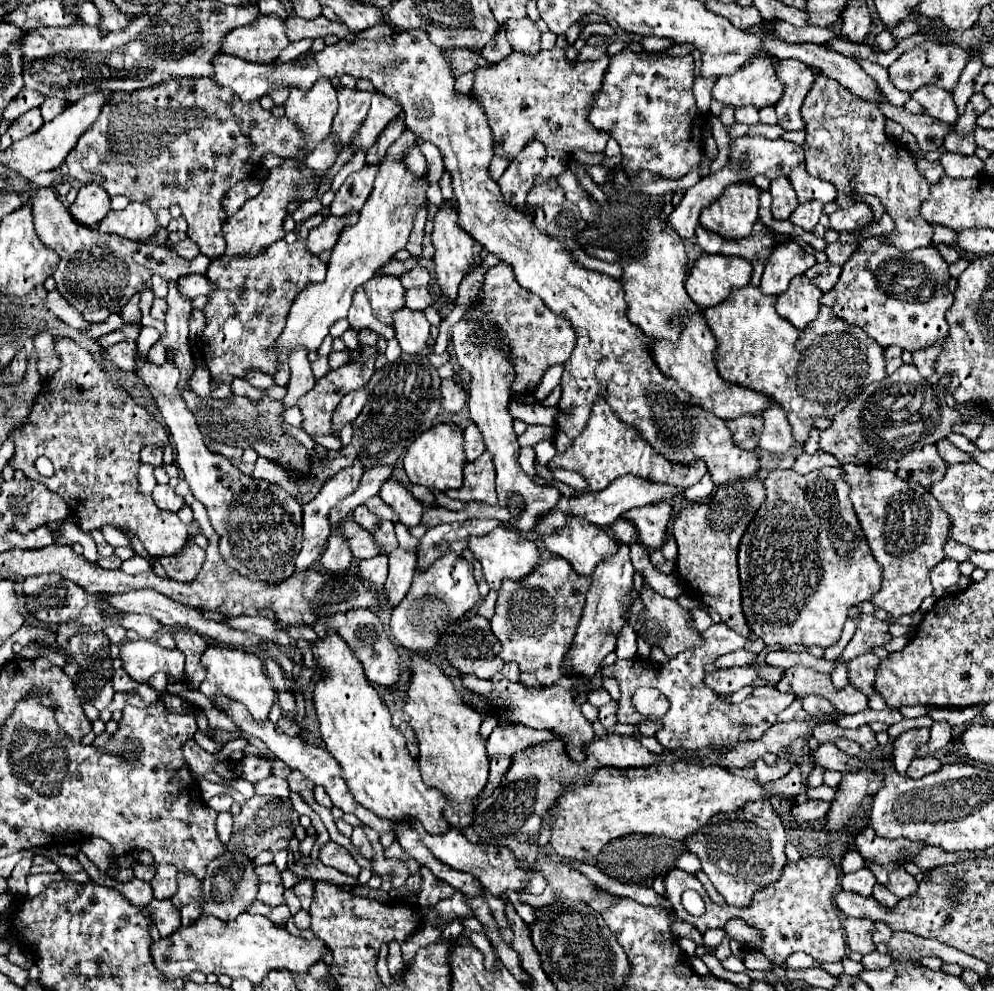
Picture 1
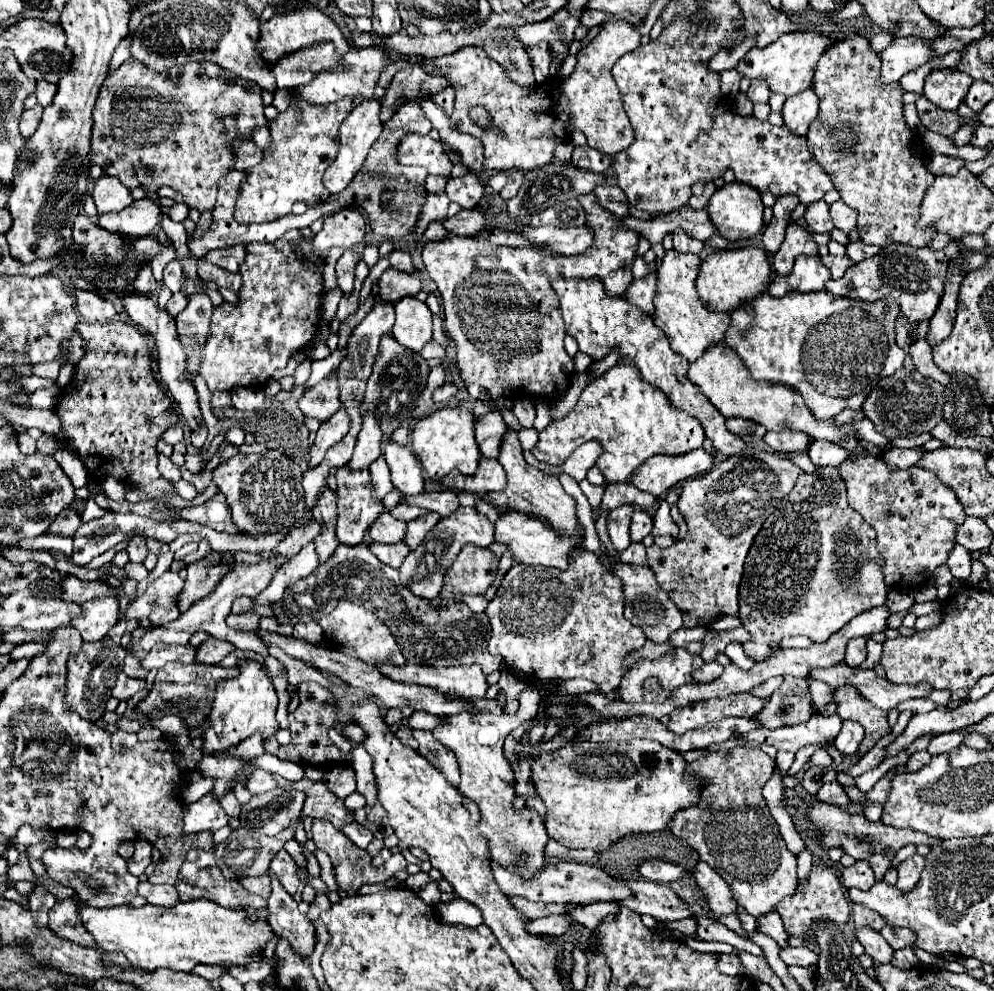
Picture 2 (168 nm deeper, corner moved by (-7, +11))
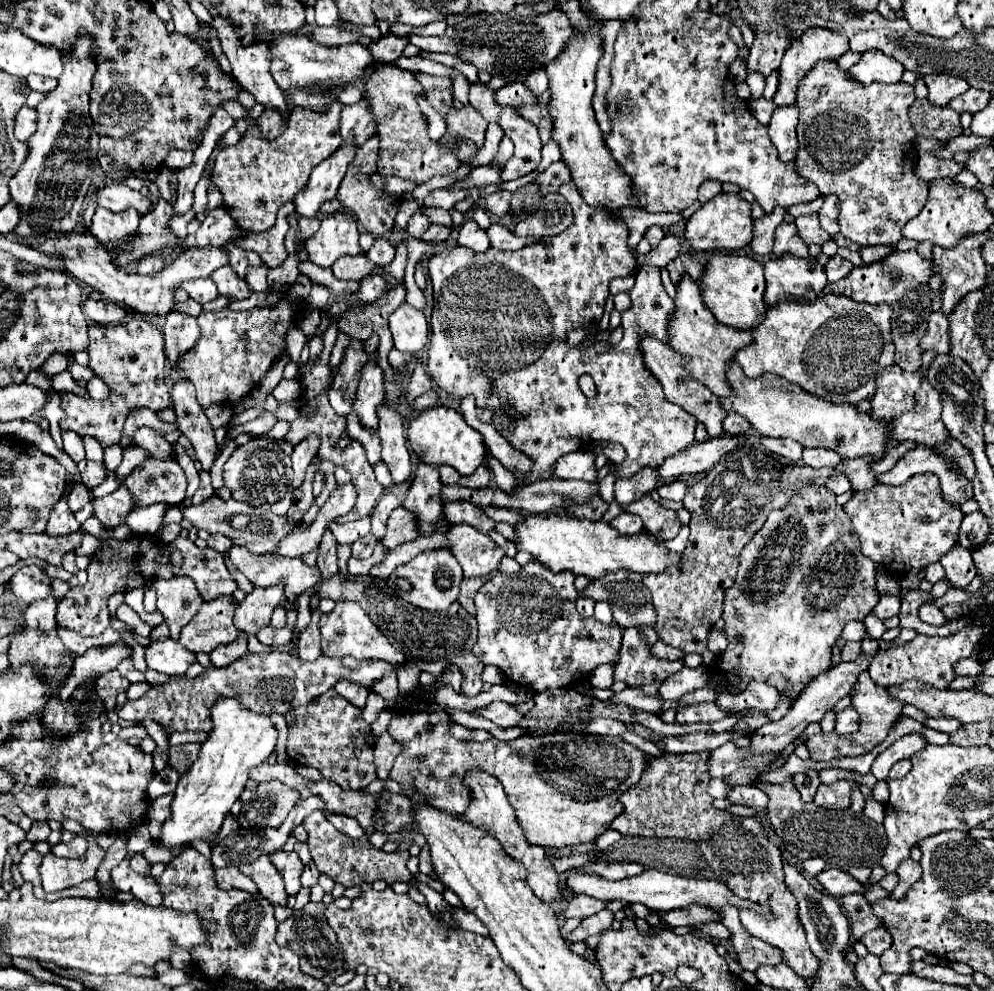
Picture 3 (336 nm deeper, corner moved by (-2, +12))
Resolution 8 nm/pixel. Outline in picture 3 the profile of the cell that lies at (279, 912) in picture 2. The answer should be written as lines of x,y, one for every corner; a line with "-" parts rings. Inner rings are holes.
260,855
256,861
248,863
248,865
240,865
238,867
244,875
248,875
258,891
272,903
272,905
286,905
286,889
284,889
284,881
282,875
276,871
276,867
270,863
268,855

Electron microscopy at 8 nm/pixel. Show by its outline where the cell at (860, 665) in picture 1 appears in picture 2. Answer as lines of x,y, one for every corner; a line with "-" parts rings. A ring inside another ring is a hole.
853,638
847,644
847,654
845,654
845,662
849,666
861,666
867,658
867,650
865,650
865,642
867,638

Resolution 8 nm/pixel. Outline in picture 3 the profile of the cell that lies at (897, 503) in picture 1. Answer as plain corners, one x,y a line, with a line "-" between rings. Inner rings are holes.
932,473
916,475
898,487
876,483
870,491
854,491
844,511
860,537
862,553
874,563
884,563
884,567
898,573
924,569
940,561
956,545
964,517
960,505
944,501
938,477

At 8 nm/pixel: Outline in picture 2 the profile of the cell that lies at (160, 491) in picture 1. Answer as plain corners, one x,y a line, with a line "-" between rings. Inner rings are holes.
159,454
159,472
161,472
169,482
177,482
177,480
181,480
181,472
179,472
179,468
177,468
167,456
163,456
163,454

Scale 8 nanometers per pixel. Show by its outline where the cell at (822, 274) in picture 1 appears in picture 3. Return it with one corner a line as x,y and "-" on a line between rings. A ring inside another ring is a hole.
840,255
828,259
826,263
826,275
828,275
828,283
836,283
842,277
846,277
850,271
854,269
854,265
848,259
842,259

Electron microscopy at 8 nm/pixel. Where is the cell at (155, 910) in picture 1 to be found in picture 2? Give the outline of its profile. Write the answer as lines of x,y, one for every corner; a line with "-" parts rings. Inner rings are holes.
141,882
139,884
139,896
143,896
147,900
147,904
153,906
173,906
179,904
179,896
175,886
153,886
149,882

